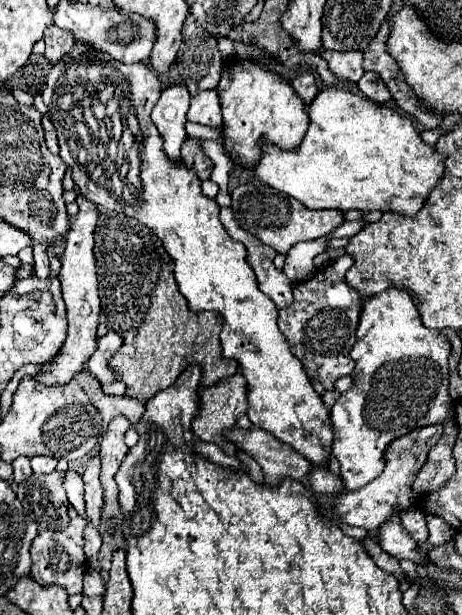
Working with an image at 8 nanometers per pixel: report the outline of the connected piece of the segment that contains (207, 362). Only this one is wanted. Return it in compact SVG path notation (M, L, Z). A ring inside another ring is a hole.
M108 211L98 217L94 241L104 325L122 337L122 347L112 355L110 365L118 381L126 385L128 397L138 401L152 399L158 391L170 387L188 365L202 367L202 387L216 385L238 371L234 359L222 359L218 343L220 313L202 311L200 315L188 309L174 281L172 259L148 227L126 215ZM200 317L206 323L200 323Z

